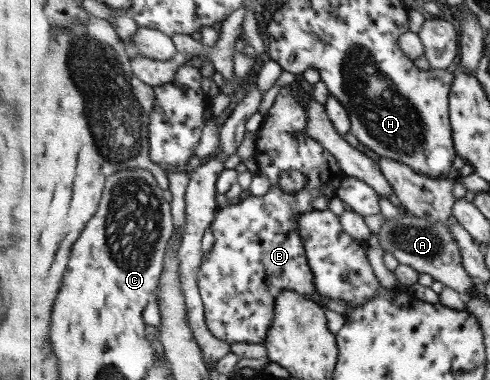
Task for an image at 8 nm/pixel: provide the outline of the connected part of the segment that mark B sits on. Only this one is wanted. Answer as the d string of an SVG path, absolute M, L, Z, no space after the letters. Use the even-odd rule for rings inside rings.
M296 80L290 85L281 88L280 91L278 91L278 95L276 96L272 106L266 112L262 128L259 130L257 136L257 152L255 155L260 166L258 171L263 171L268 175L268 177L270 177L270 183L272 183L270 192L262 198L252 197L252 195L249 195L247 198L243 197L240 201L231 202L230 205L225 208L219 208L218 212L216 212L214 223L210 226L212 233L214 233L216 243L212 250L212 254L204 254L204 261L202 261L202 269L200 269L198 283L206 307L207 327L215 337L218 337L218 339L228 344L249 343L264 345L264 342L268 339L268 332L270 332L272 322L274 322L277 298L283 293L283 291L295 291L296 293L308 298L316 298L319 295L319 289L315 282L315 273L312 272L311 264L308 263L307 251L304 246L303 237L300 234L300 230L298 230L298 223L300 223L300 215L304 215L306 211L328 210L328 204L330 201L334 198L339 198L339 189L342 187L342 183L344 183L344 178L347 178L349 175L346 175L343 167L339 164L339 159L336 159L336 156L332 155L331 151L328 151L322 143L316 141L316 139L307 134L308 114L305 108L305 103L301 101L301 95L303 93L304 91L300 88ZM294 170L301 171L308 178L308 183L306 183L306 187L304 187L300 193L286 193L286 191L282 191L282 187L280 187L281 177L283 177L285 171Z

